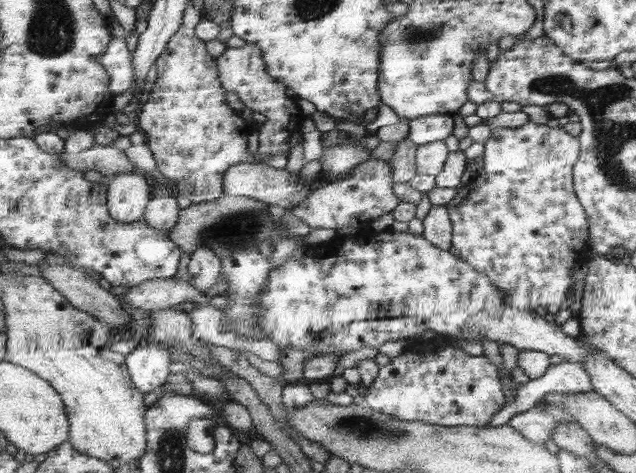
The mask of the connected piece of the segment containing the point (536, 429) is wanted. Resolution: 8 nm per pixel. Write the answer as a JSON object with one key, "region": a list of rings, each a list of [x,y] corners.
{"region":[[[546,405],[546,407],[536,406],[529,411],[518,413],[508,421],[510,426],[516,427],[525,439],[531,443],[545,445],[545,442],[551,439],[551,431],[561,422],[575,422],[570,416],[563,413],[560,407]]]}

